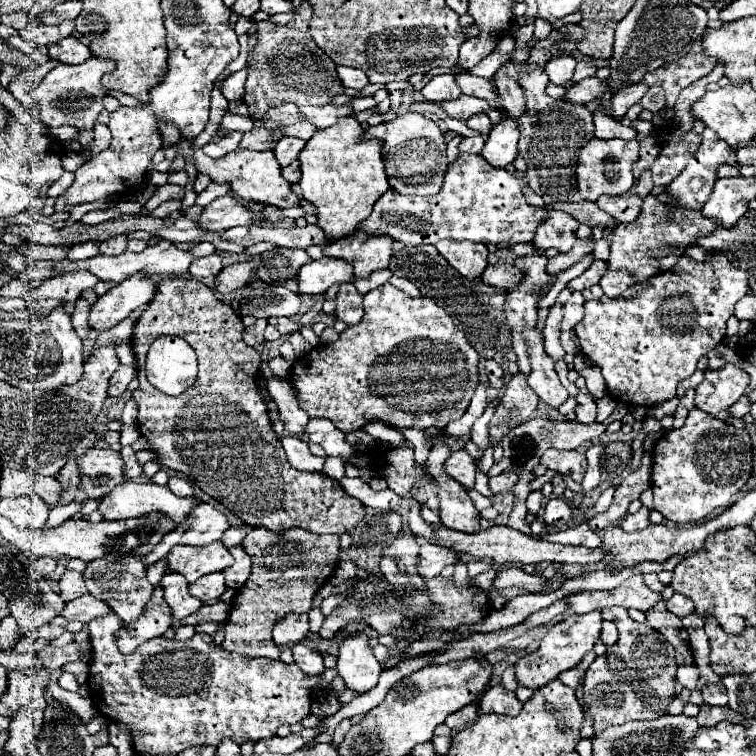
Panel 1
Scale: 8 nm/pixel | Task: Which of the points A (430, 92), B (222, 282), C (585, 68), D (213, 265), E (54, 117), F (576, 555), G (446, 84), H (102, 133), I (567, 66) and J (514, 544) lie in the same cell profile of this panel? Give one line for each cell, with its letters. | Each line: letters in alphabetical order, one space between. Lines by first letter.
A G
B
C
D
E
F J
H
I

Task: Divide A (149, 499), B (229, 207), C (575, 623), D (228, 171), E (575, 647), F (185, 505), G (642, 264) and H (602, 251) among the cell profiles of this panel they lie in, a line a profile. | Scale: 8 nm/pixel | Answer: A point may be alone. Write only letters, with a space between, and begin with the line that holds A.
A F
B
C E
D
G
H

